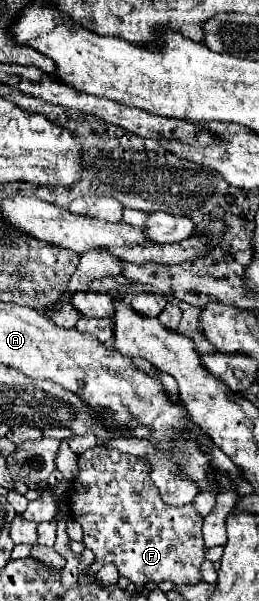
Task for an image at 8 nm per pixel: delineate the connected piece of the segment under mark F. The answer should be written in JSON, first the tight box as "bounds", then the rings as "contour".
{"bounds":[69,447,207,585],"contour":[[[93,447],[79,455],[77,465],[79,475],[69,489],[69,511],[83,527],[83,545],[95,553],[93,563],[87,567],[89,575],[113,563],[119,575],[135,585],[149,581],[195,585],[201,581],[199,569],[207,547],[201,537],[203,517],[195,513],[193,505],[165,505],[149,477],[151,467],[133,455]]]}

